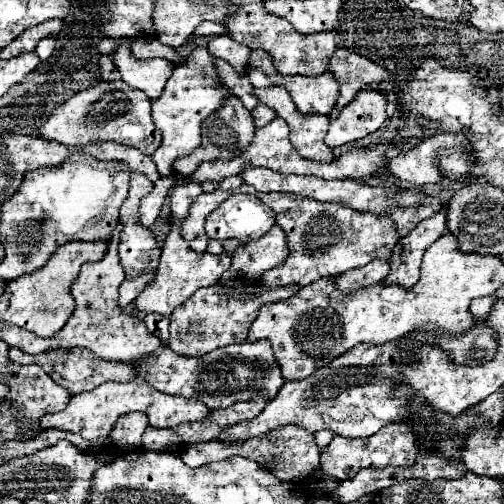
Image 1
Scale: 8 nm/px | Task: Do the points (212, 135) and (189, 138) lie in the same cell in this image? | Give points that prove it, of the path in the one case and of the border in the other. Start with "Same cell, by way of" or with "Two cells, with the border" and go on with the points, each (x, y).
Two cells, with the border (175, 174), (175, 160), (177, 160), (177, 158), (181, 158), (181, 156), (192, 154), (199, 146), (201, 146), (201, 126), (206, 119)

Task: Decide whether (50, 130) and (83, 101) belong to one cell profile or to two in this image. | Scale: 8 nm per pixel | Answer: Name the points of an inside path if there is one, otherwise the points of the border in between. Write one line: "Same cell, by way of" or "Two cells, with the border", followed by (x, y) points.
Same cell, by way of (71, 127)

